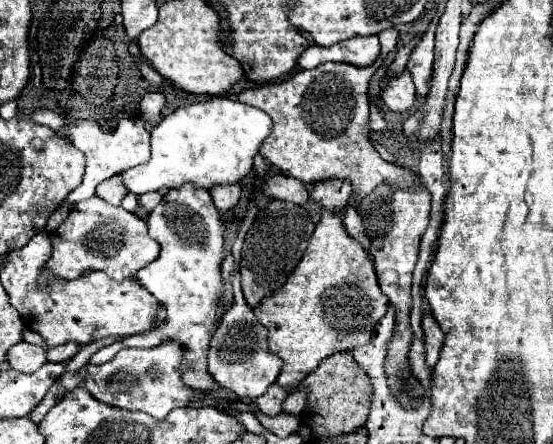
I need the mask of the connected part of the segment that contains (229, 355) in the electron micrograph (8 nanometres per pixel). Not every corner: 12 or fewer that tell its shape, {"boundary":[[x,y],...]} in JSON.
{"boundary":[[243,299],[211,337],[207,371],[237,397],[257,399],[283,361]]}

